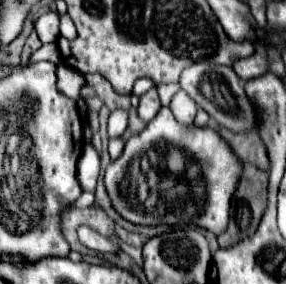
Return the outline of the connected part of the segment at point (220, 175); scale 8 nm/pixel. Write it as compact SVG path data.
M162 107L156 118L138 134L126 140L124 152L118 160L114 160L104 172L104 188L110 196L112 208L128 222L140 226L156 226L156 224L192 224L206 228L214 234L222 234L228 226L228 210L230 198L236 190L242 166L238 156L230 150L230 146L210 128L186 126L182 128L182 140L176 138L174 132L174 116L169 107Z

